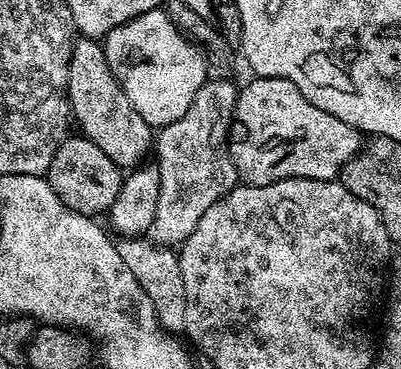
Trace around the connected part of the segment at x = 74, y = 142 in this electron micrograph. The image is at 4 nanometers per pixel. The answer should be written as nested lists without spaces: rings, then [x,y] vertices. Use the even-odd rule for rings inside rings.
[[[84,137],[76,138],[62,139],[49,166],[47,178],[51,189],[55,189],[63,205],[67,205],[80,215],[97,217],[100,216],[100,211],[101,214],[108,212],[119,197],[123,171],[115,165],[115,161],[111,161],[111,157],[107,157],[107,153],[103,153],[103,149],[99,149],[99,145],[95,145],[90,139]]]

